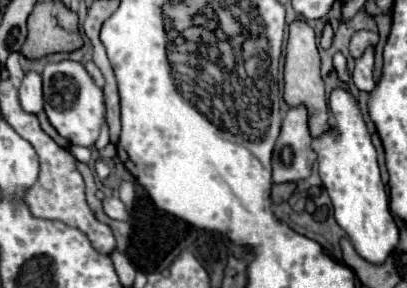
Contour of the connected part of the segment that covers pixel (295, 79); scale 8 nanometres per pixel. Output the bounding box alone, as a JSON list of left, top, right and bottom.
[285,20,331,138]

